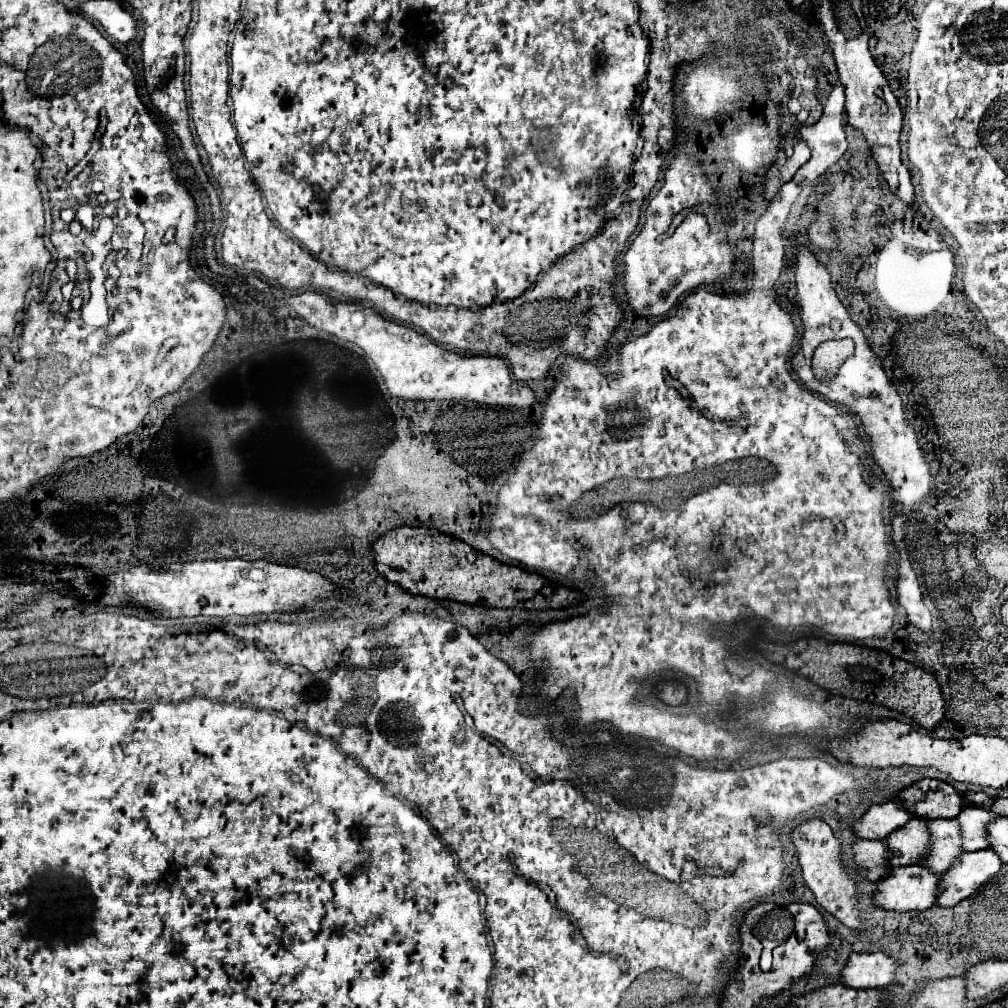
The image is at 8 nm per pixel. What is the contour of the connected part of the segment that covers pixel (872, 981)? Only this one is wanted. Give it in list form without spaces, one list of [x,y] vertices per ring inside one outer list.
[[[851,953],[841,981],[853,989],[885,989],[895,981],[899,961],[893,955]]]

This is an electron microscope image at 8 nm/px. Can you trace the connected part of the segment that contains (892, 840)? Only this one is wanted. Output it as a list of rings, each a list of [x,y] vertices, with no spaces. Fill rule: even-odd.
[[[915,817],[901,831],[895,831],[887,841],[891,865],[917,865],[931,849],[931,833],[927,831],[927,819]]]

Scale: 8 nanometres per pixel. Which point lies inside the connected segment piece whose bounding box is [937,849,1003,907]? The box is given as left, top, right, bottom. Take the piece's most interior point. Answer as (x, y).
(964, 878)

